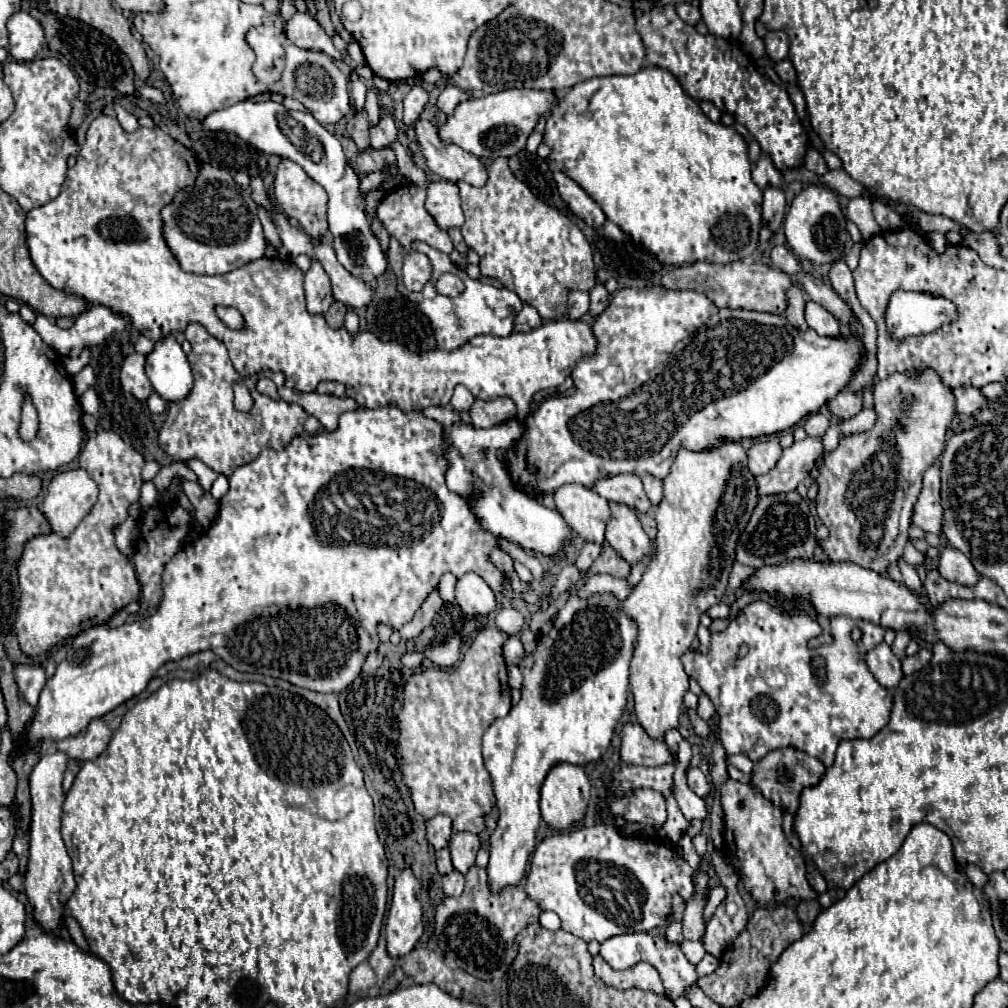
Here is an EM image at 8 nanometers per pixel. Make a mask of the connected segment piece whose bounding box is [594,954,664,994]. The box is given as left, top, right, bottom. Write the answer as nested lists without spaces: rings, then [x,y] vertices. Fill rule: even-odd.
[[[594,956],[594,972],[596,976],[618,990],[628,990],[628,988],[640,988],[640,990],[650,990],[656,994],[664,994],[664,986],[660,982],[660,974],[648,964],[648,962],[638,962],[626,970],[612,970],[602,956]]]

